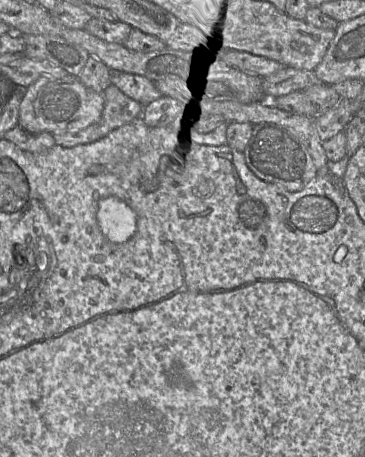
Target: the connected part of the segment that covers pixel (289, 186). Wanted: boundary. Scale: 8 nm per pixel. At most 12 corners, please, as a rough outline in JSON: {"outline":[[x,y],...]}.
{"outline":[[253,124],[243,154],[259,179],[290,192],[318,169],[278,124]]}

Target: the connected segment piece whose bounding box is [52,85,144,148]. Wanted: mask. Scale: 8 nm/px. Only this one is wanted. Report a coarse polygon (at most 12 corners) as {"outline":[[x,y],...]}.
{"outline":[[110,85],[100,119],[52,134],[57,145],[89,144],[141,117],[144,106]]}

